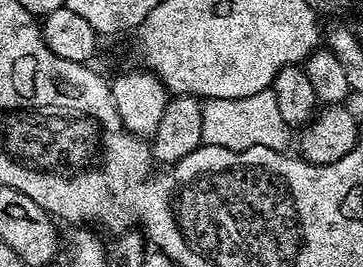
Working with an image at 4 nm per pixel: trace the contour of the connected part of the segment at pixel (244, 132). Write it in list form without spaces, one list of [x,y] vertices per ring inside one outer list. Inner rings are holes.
[[[271,89],[254,93],[254,97],[209,99],[202,109],[202,137],[210,147],[225,147],[231,151],[265,147],[284,151],[287,148],[288,134],[290,128],[282,121],[282,113],[278,113],[278,101]]]

